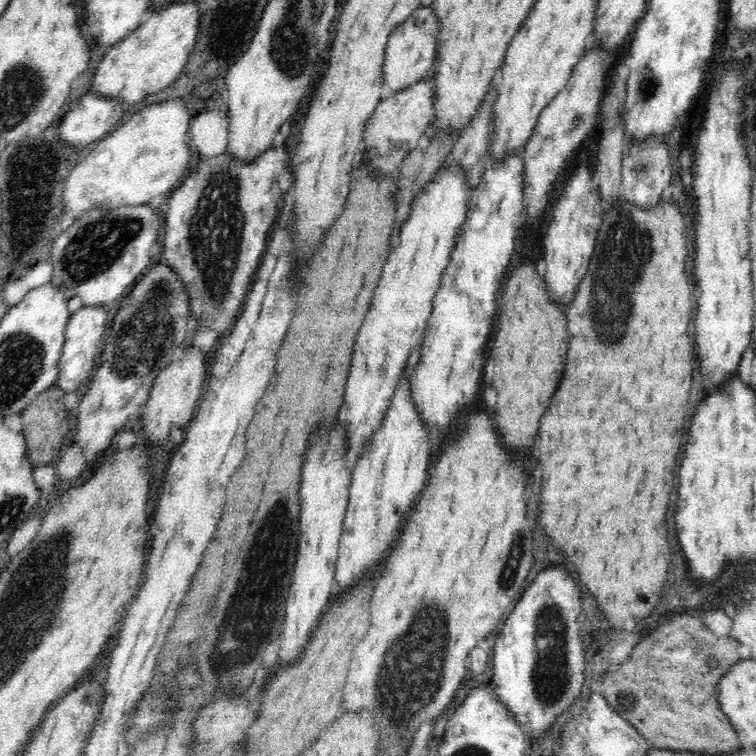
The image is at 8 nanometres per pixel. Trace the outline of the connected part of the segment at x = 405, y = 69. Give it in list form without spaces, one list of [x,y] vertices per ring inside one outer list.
[[[420,5],[404,22],[392,30],[386,44],[382,66],[382,80],[386,82],[390,90],[398,92],[430,75],[436,62],[438,34],[440,34],[438,17],[431,6],[424,5]]]

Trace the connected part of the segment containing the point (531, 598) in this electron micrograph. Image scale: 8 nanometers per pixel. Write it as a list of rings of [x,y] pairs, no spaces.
[[[552,564],[552,566],[544,568],[544,570],[535,577],[533,583],[523,590],[521,598],[515,604],[514,609],[505,617],[503,621],[504,625],[500,630],[500,634],[498,634],[498,638],[495,640],[494,676],[492,676],[492,682],[490,682],[491,686],[495,690],[498,699],[500,699],[500,701],[508,707],[508,711],[520,721],[525,735],[536,741],[539,738],[541,741],[541,738],[548,732],[548,728],[555,722],[556,716],[569,708],[582,692],[582,680],[584,680],[584,674],[582,674],[582,670],[584,670],[584,650],[582,650],[580,638],[576,638],[576,628],[580,628],[580,626],[578,626],[578,614],[580,614],[580,606],[582,606],[582,604],[580,604],[580,596],[582,596],[582,594],[580,594],[580,590],[578,590],[578,586],[574,584],[574,578],[564,570],[564,566],[554,566],[554,564]]]

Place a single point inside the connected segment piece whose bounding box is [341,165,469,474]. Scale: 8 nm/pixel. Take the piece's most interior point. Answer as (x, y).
(401, 306)

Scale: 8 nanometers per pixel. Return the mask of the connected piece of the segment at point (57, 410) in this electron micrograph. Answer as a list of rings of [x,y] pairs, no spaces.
[[[55,383],[52,387],[38,394],[34,398],[34,402],[29,404],[21,413],[21,433],[27,446],[27,455],[31,457],[31,462],[34,462],[36,467],[55,462],[61,454],[55,449],[59,449],[60,445],[64,444],[64,438],[69,431],[68,413],[65,411],[64,401],[62,401],[65,393]]]

